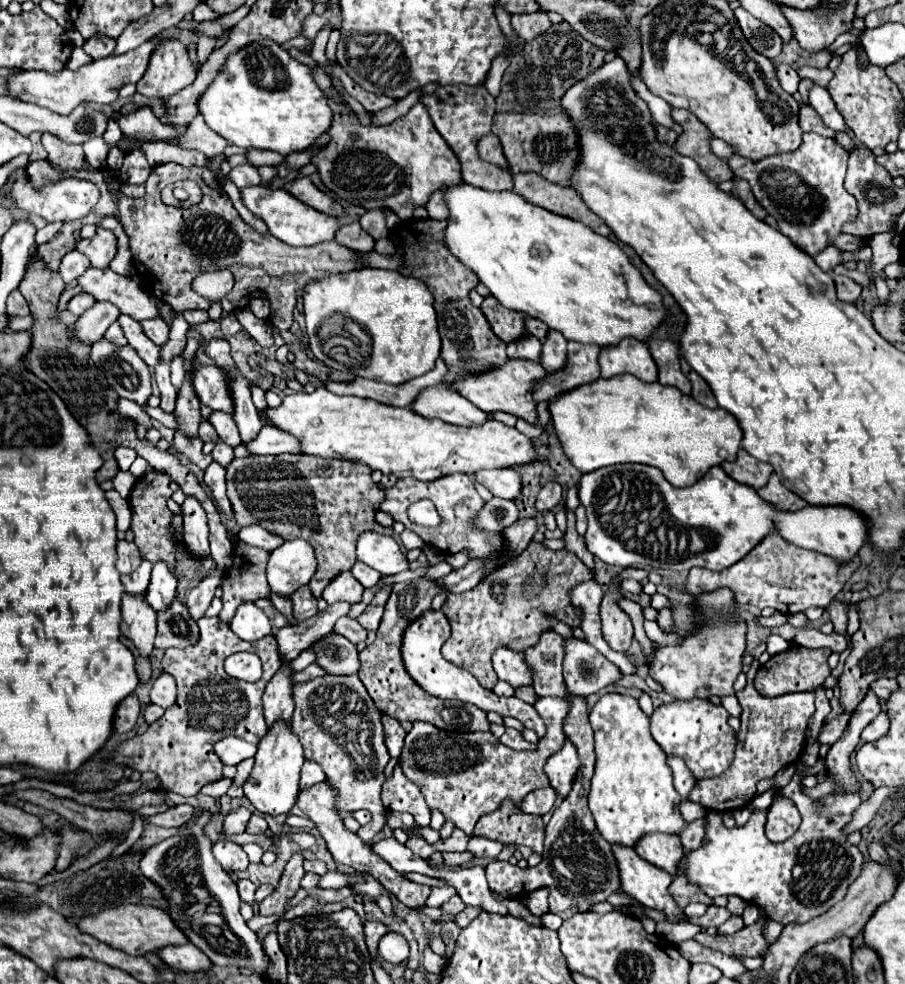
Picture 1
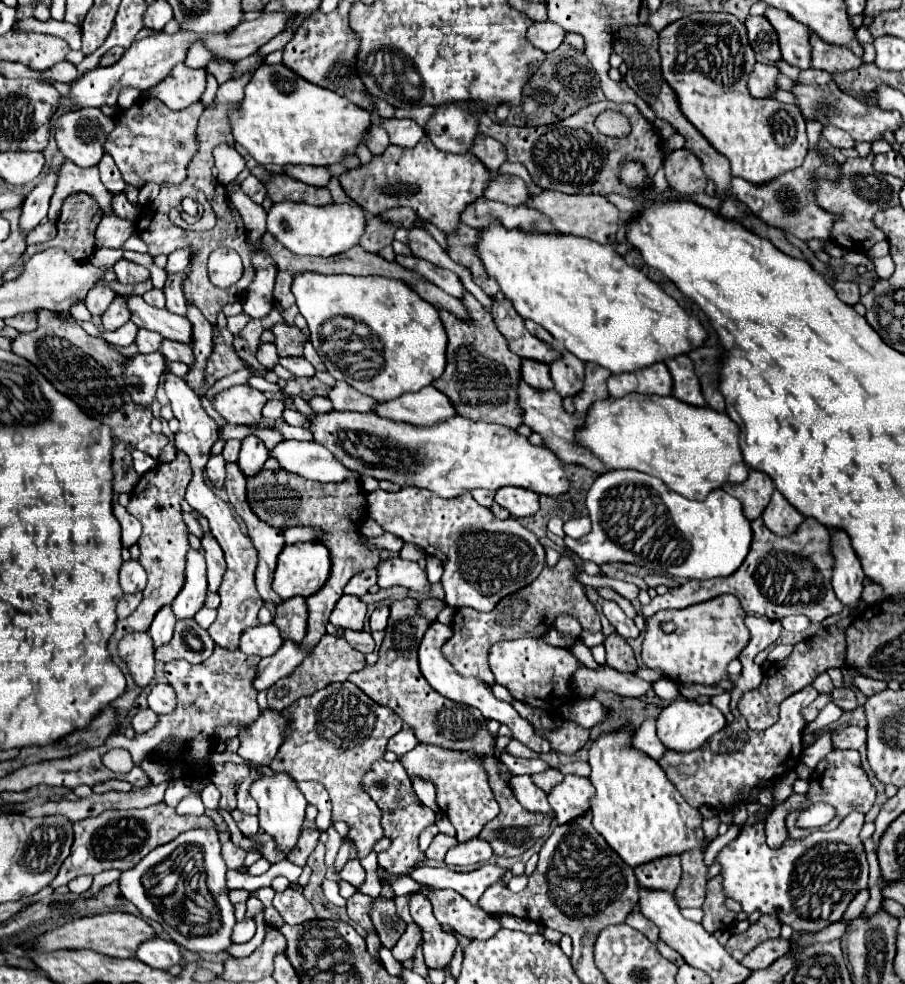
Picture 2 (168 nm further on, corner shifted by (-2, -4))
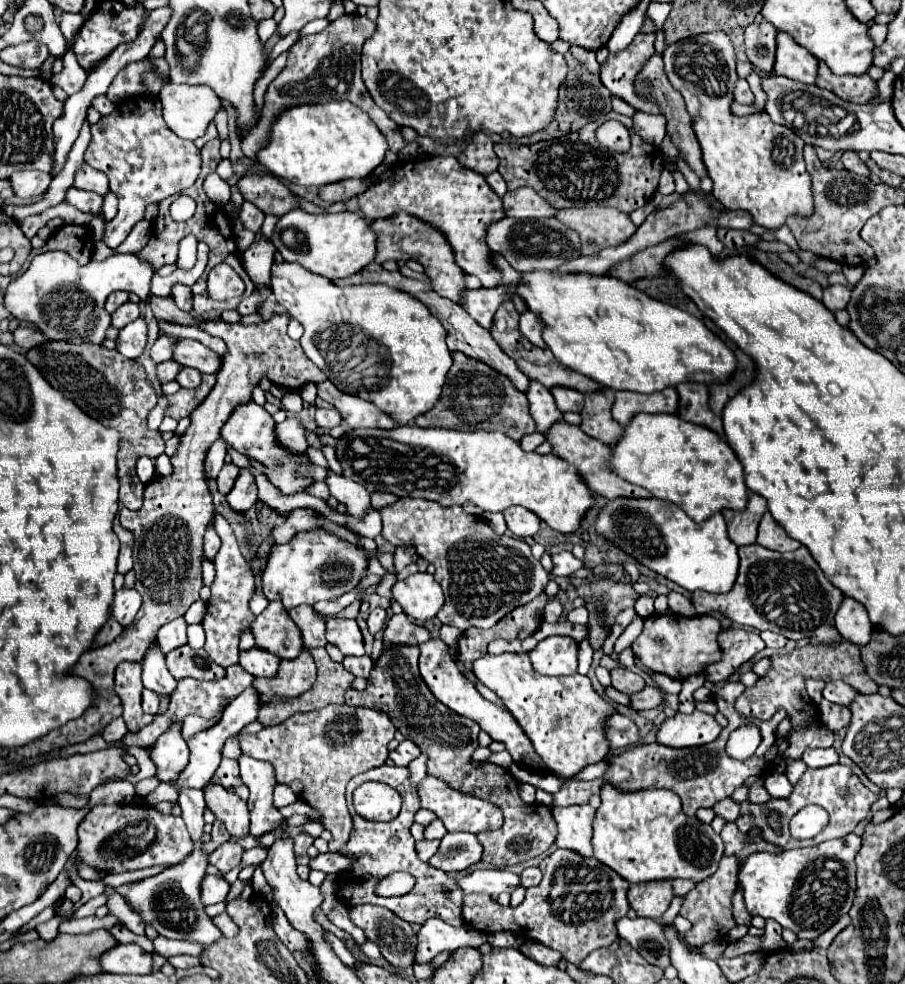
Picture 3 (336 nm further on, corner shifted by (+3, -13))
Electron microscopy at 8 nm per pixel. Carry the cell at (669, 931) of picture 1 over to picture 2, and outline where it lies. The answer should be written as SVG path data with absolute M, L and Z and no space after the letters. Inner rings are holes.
M631 912L631 916L627 918L627 922L631 924L631 928L643 932L651 942L657 942L659 928L655 928L655 924L651 924L651 920L647 920L641 912Z

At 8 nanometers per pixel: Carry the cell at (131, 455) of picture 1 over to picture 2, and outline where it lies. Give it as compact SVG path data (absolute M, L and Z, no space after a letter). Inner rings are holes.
M131 450L131 456L133 456L133 466L135 466L137 474L145 474L147 470L151 470L155 466L155 460L141 450Z

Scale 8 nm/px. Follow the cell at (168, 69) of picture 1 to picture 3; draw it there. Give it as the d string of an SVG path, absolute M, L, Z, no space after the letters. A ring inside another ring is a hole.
M166 83L160 91L164 121L182 139L202 137L222 107L218 95L204 85Z

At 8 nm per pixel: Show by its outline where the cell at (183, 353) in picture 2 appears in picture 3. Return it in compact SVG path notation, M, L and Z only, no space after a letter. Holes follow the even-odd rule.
M184 367L184 369L182 369L182 373L178 373L176 381L180 383L180 387L186 387L186 389L196 389L196 387L202 383L202 375L200 375L196 369Z

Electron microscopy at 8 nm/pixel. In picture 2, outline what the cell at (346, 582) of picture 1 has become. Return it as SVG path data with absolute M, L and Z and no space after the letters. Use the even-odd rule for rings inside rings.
M343 594L331 612L331 624L361 630L365 616L367 616L367 604L359 596Z

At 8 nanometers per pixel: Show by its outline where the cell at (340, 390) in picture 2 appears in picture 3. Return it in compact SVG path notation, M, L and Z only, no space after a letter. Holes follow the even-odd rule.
M334 407L316 409L316 425L322 429L332 429L336 425L342 425L342 417L338 417L338 411Z

